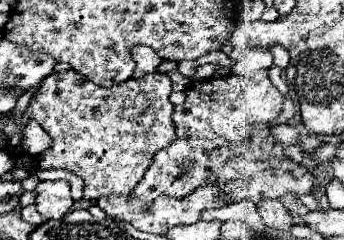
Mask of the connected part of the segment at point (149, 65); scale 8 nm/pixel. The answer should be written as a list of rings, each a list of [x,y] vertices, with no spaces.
[[[143,45],[133,47],[133,57],[137,61],[137,67],[135,67],[135,73],[133,73],[135,79],[157,71],[157,63],[161,61],[161,57],[157,57],[157,53],[153,53],[153,49],[143,47]]]

